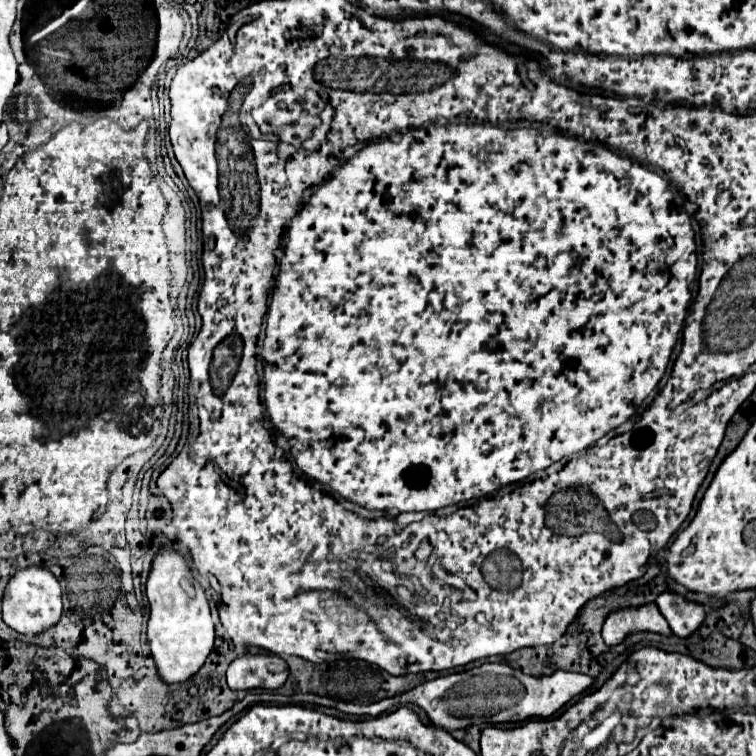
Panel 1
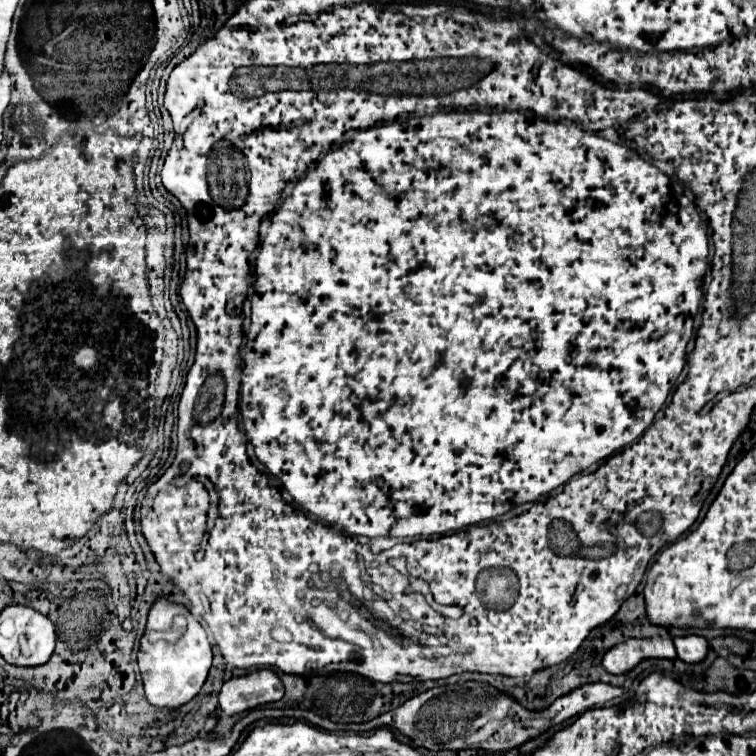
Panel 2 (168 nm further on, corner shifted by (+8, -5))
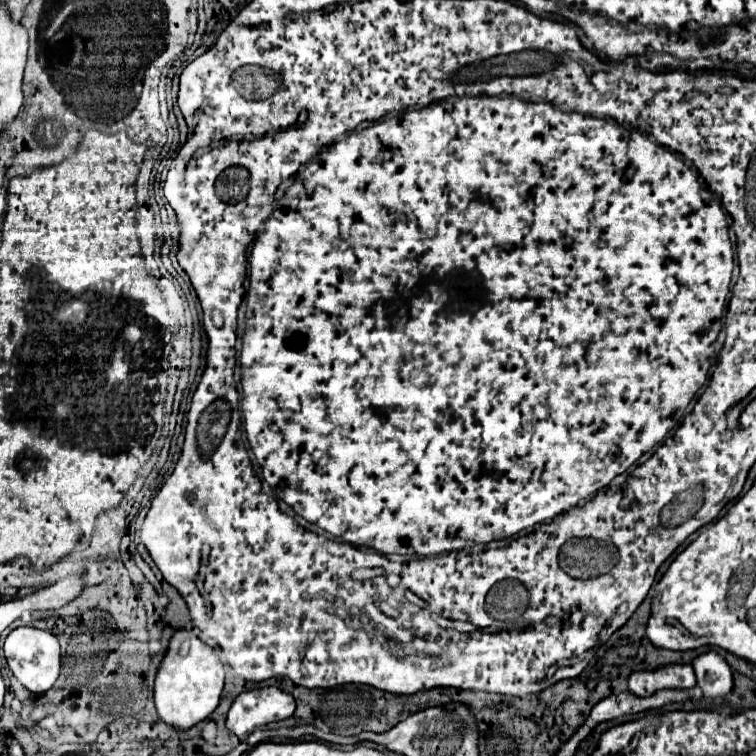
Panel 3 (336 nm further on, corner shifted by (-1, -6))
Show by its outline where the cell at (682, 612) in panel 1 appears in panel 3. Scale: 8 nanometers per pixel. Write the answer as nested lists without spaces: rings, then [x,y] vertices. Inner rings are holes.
[[[709,651],[697,657],[693,663],[693,669],[697,675],[697,685],[701,687],[705,699],[725,701],[729,697],[733,689],[733,671],[719,653]]]

